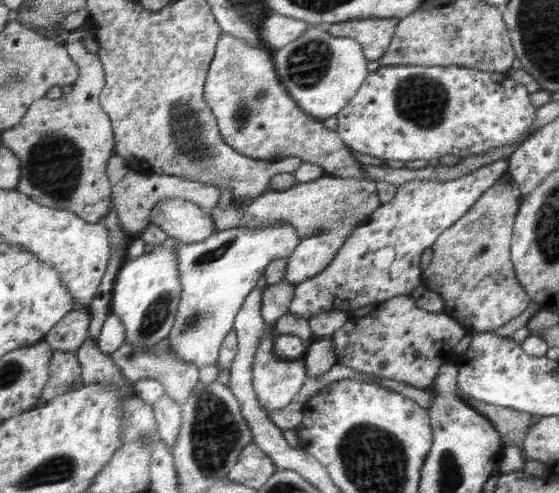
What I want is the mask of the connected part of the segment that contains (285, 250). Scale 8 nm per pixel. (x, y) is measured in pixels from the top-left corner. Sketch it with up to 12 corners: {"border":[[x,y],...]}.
{"border":[[287,222],[177,248],[182,296],[167,336],[198,369],[258,278],[302,237]]}

